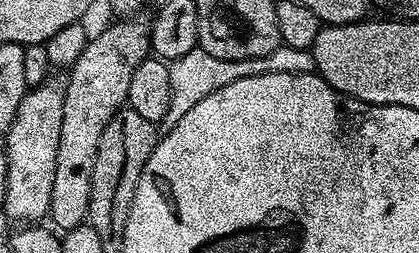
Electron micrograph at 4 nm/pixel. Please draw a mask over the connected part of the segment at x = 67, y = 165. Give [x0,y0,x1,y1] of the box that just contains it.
[48,16,151,231]

